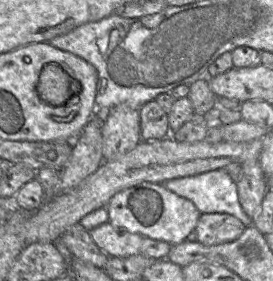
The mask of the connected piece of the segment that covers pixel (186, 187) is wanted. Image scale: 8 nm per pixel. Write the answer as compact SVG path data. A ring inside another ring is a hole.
M225 169L165 181L162 185L176 195L190 200L201 214L227 213L248 227L253 220L243 210L237 185Z

